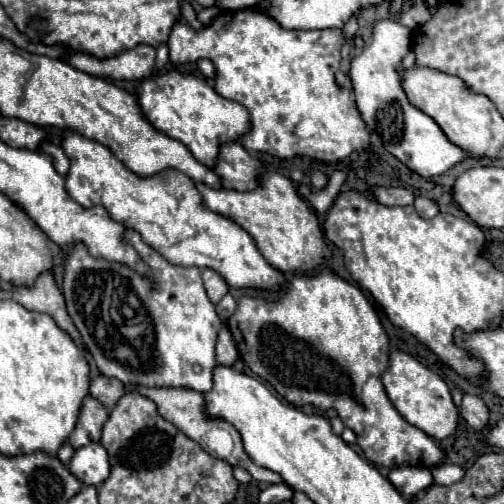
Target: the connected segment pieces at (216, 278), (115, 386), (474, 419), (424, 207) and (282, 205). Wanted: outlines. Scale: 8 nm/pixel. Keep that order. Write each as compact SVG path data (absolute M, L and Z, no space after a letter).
M202 269L202 279L204 279L204 289L206 289L210 301L216 305L228 293L226 281L212 269Z
M98 375L96 379L90 381L90 395L98 399L106 409L112 409L120 399L120 395L124 393L126 393L126 387L118 379L108 379L104 375Z
M464 393L462 405L460 405L460 415L468 421L470 427L474 427L476 431L484 429L488 425L488 407L484 405L484 401L476 395L468 395Z
M416 197L416 201L414 201L414 209L416 209L418 215L424 217L424 219L430 219L430 217L434 217L434 215L438 213L438 205L436 205L434 201L426 199L426 197Z
M272 171L260 173L258 187L252 191L212 189L204 183L196 183L196 189L206 209L238 223L254 239L262 257L282 273L312 271L324 261L324 257L330 255L330 249L322 239L316 213L306 205L306 201L292 187L292 181L284 175Z

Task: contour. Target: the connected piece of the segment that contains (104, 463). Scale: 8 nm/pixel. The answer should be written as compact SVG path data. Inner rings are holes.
M90 443L74 451L68 469L80 483L98 487L108 477L108 453L100 443Z

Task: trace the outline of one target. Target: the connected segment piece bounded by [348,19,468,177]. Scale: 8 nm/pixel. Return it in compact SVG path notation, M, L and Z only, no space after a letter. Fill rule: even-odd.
M394 19L380 21L372 29L372 43L364 47L364 51L358 57L352 59L348 75L352 79L362 119L368 125L368 129L382 139L384 149L414 173L422 177L436 177L468 159L468 153L458 145L450 143L440 125L420 109L412 107L406 99L398 75L398 65L402 57L410 51L410 47L412 29L400 25Z

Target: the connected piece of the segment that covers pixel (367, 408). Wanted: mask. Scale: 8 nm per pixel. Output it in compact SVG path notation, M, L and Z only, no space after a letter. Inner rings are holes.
M328 267L320 269L316 275L294 275L286 291L276 301L242 297L234 315L226 323L236 341L240 359L254 375L268 381L294 407L302 407L306 403L320 411L334 407L342 423L356 433L356 443L370 463L380 467L384 465L388 469L398 465L434 467L444 457L444 451L432 437L400 417L380 383L380 371L388 365L390 343L374 307L356 285L350 285Z

